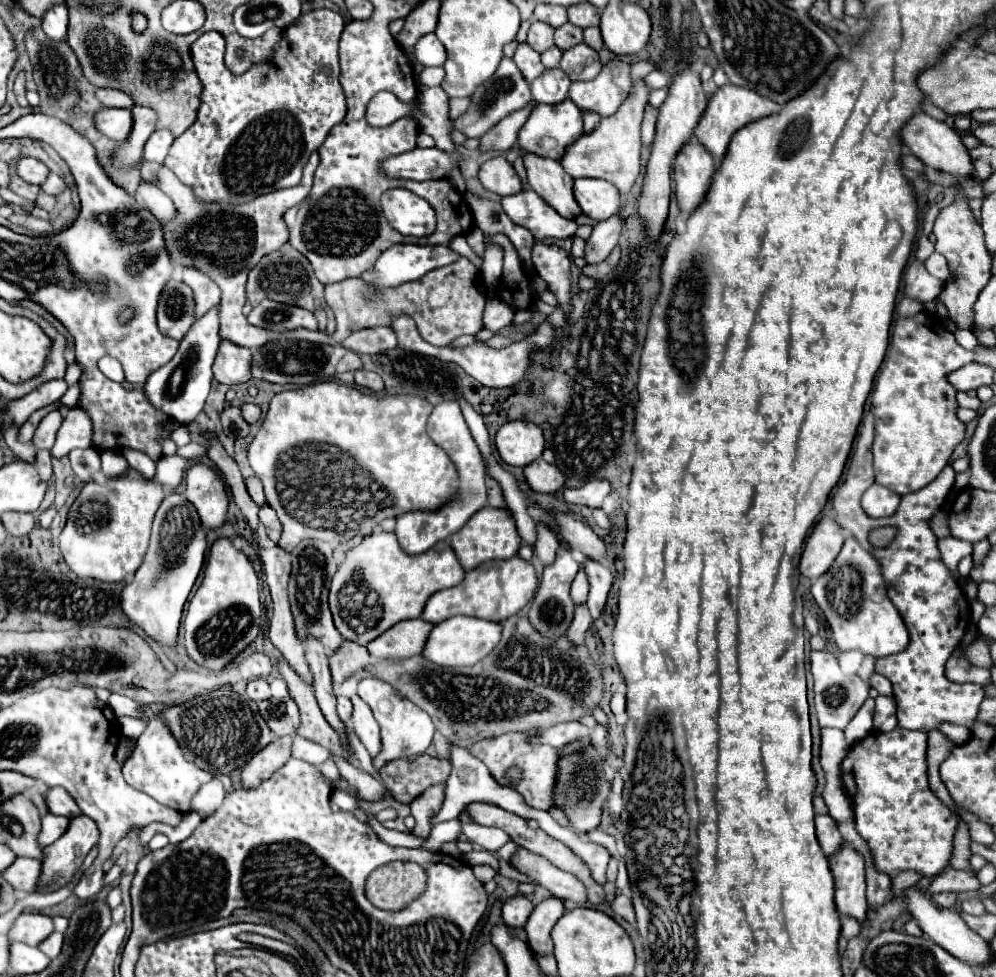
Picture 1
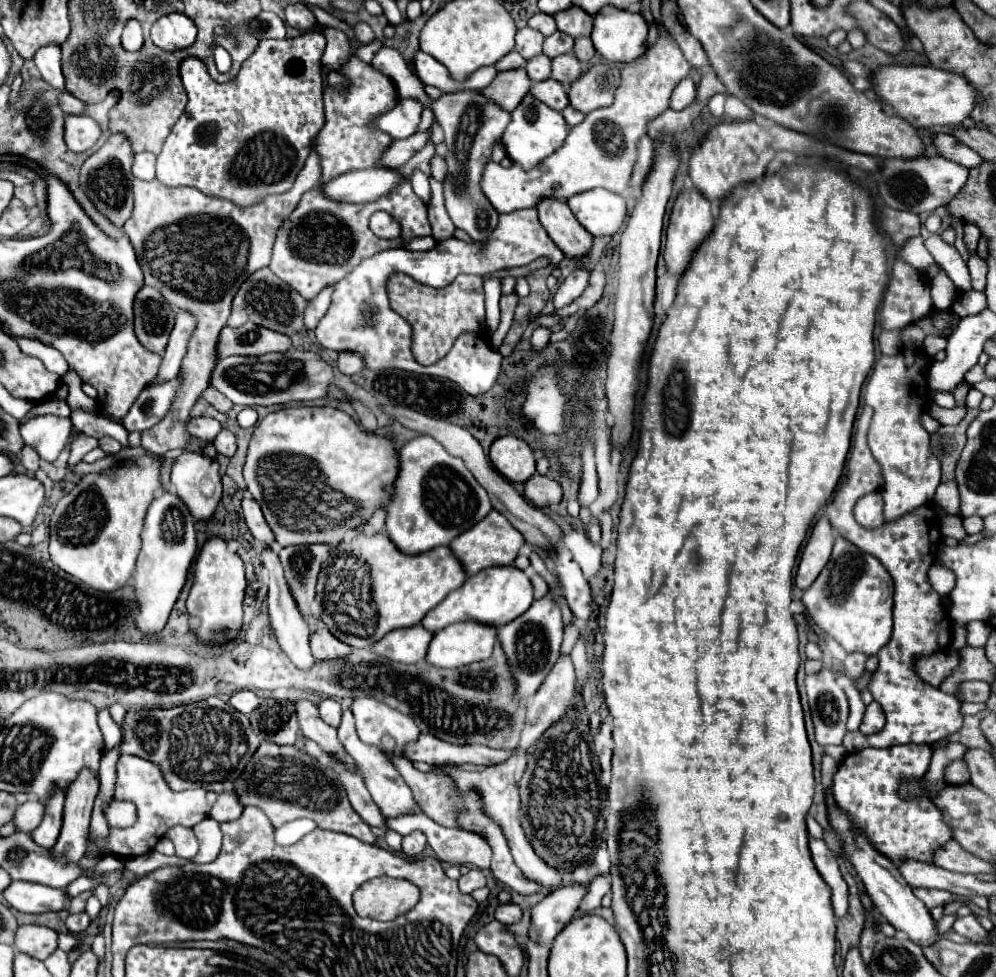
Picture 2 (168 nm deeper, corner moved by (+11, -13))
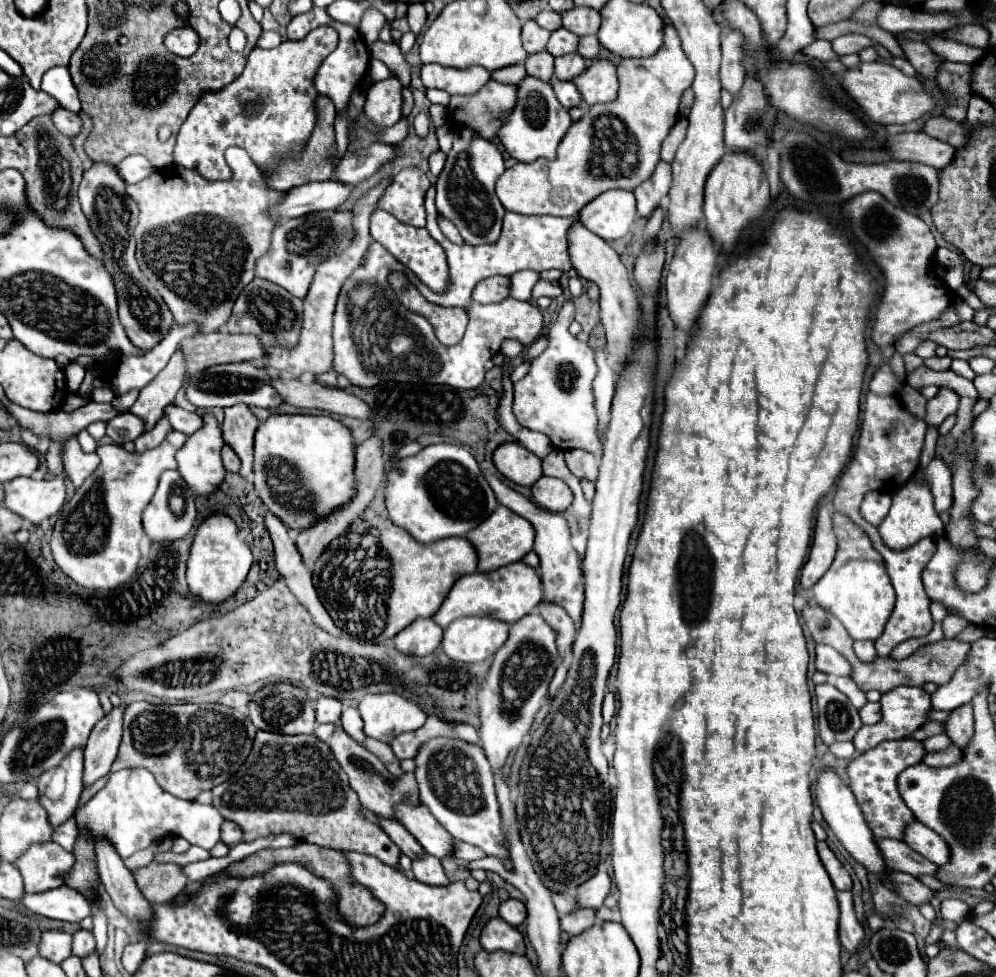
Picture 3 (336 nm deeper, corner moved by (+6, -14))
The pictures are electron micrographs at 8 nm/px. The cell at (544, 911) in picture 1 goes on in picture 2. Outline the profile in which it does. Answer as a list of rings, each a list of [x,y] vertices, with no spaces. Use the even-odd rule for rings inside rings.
[[[571,882],[563,888],[557,888],[555,892],[547,894],[533,908],[529,938],[533,938],[535,942],[551,944],[555,940],[555,936],[565,928],[565,924],[577,912],[583,896],[587,894],[587,886],[589,884]]]

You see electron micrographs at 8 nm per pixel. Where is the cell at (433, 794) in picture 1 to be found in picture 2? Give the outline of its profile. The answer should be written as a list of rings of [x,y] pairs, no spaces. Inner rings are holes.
[[[413,832],[413,834],[409,834],[409,836],[403,838],[403,854],[405,854],[407,858],[417,858],[417,856],[421,856],[421,852],[425,850],[425,846],[427,846],[425,834]]]

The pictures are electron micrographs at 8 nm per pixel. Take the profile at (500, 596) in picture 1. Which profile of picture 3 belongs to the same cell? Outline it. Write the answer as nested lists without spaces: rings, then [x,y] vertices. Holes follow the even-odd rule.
[[[516,561],[512,565],[504,565],[490,573],[476,571],[474,575],[464,575],[462,579],[458,579],[458,583],[454,583],[446,601],[442,603],[442,607],[438,609],[438,613],[432,619],[442,629],[446,629],[454,619],[468,617],[468,615],[498,617],[504,623],[516,623],[524,615],[528,615],[540,601],[542,601],[540,577],[524,561]]]

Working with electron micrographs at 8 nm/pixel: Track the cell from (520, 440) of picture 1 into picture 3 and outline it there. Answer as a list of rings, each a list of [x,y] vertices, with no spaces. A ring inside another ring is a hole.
[[[502,443],[494,451],[496,469],[516,485],[532,485],[542,475],[542,461],[520,443]]]

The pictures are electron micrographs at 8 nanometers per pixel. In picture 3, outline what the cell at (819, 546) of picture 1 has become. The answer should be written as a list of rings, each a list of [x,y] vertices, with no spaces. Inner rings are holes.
[[[820,505],[810,557],[800,575],[800,587],[812,589],[820,581],[820,577],[830,569],[834,555],[836,555],[836,535],[832,529],[832,509],[828,505]]]

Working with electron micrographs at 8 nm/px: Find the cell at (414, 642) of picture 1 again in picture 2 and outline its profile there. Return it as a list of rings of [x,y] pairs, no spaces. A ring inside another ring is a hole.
[[[421,624],[405,628],[405,630],[393,630],[381,642],[373,646],[373,650],[379,656],[385,656],[395,662],[413,664],[427,656],[429,642],[433,638],[433,632],[425,630]]]

